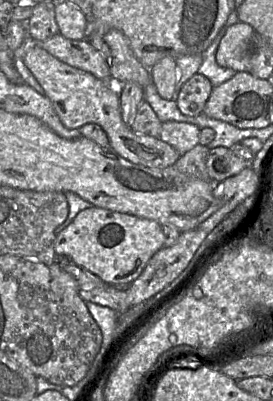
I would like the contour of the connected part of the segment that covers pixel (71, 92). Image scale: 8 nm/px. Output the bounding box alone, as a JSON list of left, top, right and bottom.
[22,41,180,169]

